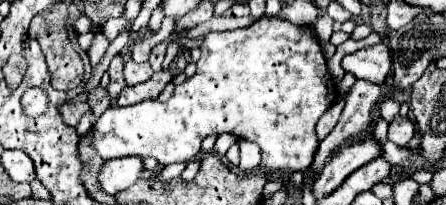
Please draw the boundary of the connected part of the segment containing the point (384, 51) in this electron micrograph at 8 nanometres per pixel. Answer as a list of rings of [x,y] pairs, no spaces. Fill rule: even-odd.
[[[375,44],[363,50],[357,50],[355,54],[347,54],[341,60],[341,66],[355,74],[355,78],[369,80],[375,84],[383,84],[385,78],[391,72],[393,58],[391,58],[391,48],[387,44]]]

